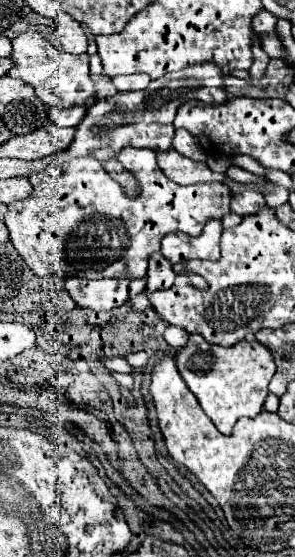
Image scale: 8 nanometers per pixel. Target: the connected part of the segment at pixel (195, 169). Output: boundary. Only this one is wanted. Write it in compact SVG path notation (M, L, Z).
M175 149L171 151L157 151L157 161L161 171L175 181L177 185L195 185L195 183L207 183L207 181L219 181L219 173L209 171L205 163L195 163L183 155L179 155Z

